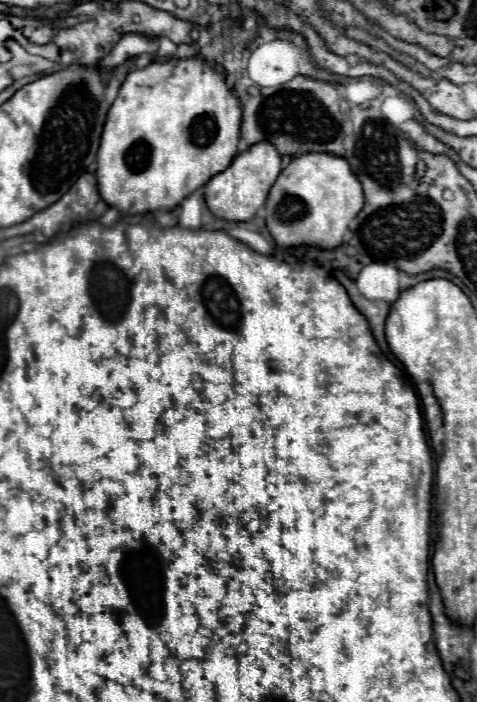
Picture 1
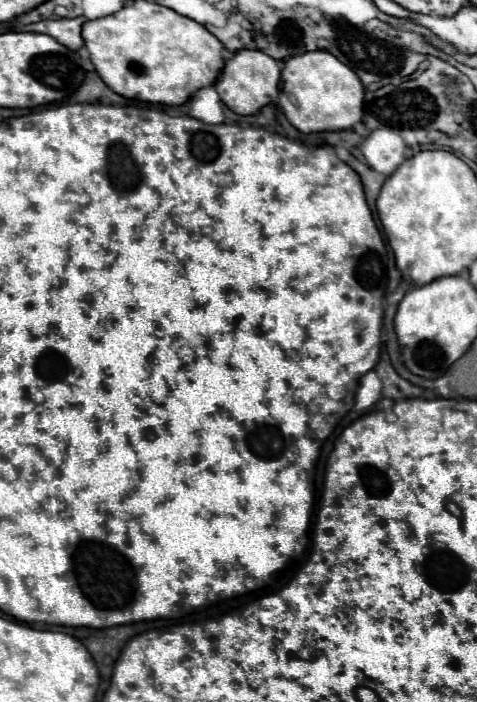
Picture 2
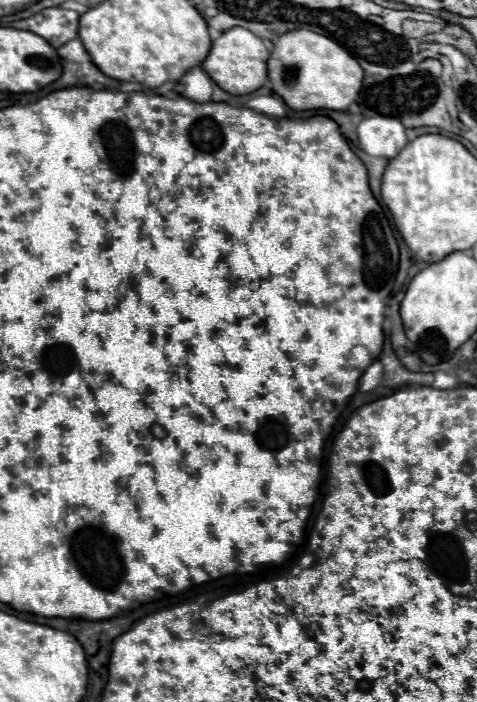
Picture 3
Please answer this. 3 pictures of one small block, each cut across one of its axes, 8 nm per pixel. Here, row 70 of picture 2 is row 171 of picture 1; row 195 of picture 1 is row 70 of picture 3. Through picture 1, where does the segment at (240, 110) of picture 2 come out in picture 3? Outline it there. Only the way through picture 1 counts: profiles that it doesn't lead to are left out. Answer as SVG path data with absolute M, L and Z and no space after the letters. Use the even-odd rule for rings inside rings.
M236 26L236 28L226 30L224 34L220 34L218 40L214 40L208 58L202 62L202 68L228 94L246 96L246 94L252 94L266 84L268 58L270 58L270 52L264 46L264 42L258 36L254 36L250 30Z

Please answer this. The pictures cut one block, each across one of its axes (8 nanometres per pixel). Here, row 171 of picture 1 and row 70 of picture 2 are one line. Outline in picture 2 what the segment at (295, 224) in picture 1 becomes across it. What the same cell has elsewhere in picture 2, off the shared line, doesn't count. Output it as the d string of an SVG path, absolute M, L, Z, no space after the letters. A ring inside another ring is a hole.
M326 50L292 56L284 62L278 106L302 134L354 130L362 122L365 90L358 76Z

